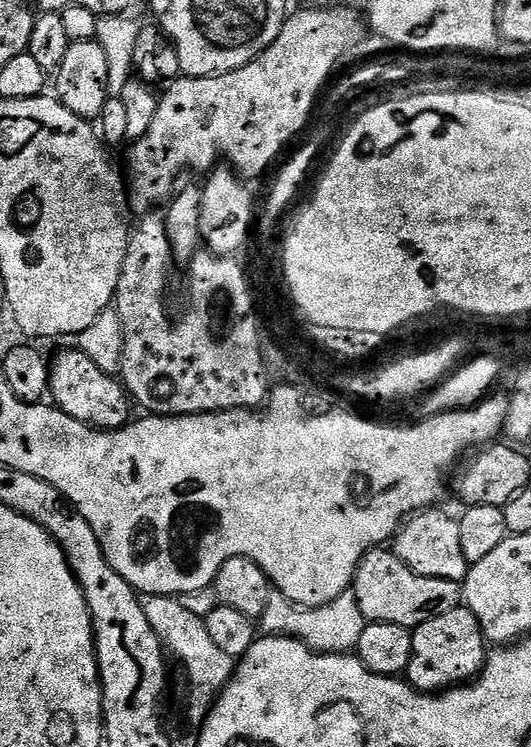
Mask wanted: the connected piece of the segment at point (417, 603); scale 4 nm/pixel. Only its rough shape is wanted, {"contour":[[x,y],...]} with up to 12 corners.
{"contour":[[373,550],[354,591],[368,622],[413,630],[461,607],[457,581]]}

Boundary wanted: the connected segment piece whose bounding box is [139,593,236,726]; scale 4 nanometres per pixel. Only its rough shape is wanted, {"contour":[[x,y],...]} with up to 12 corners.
{"contour":[[177,597],[139,605],[182,661],[196,726],[232,679],[236,660],[211,639],[204,616]]}

